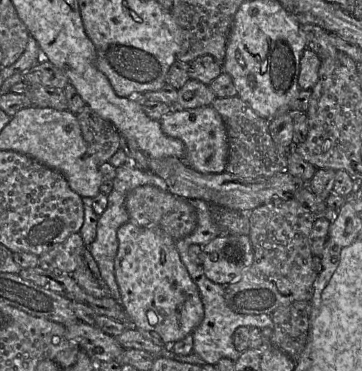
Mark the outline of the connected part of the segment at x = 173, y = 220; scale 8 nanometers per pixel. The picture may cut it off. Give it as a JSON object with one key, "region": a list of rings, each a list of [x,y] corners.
{"region":[[[151,185],[138,186],[131,190],[126,197],[126,209],[129,221],[135,225],[158,227],[176,241],[189,236],[197,226],[197,212],[189,200]]]}

